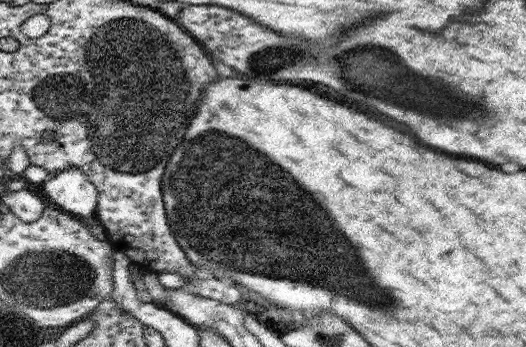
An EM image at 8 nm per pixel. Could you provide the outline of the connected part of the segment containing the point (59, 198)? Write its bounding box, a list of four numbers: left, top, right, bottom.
[43,168,99,222]

